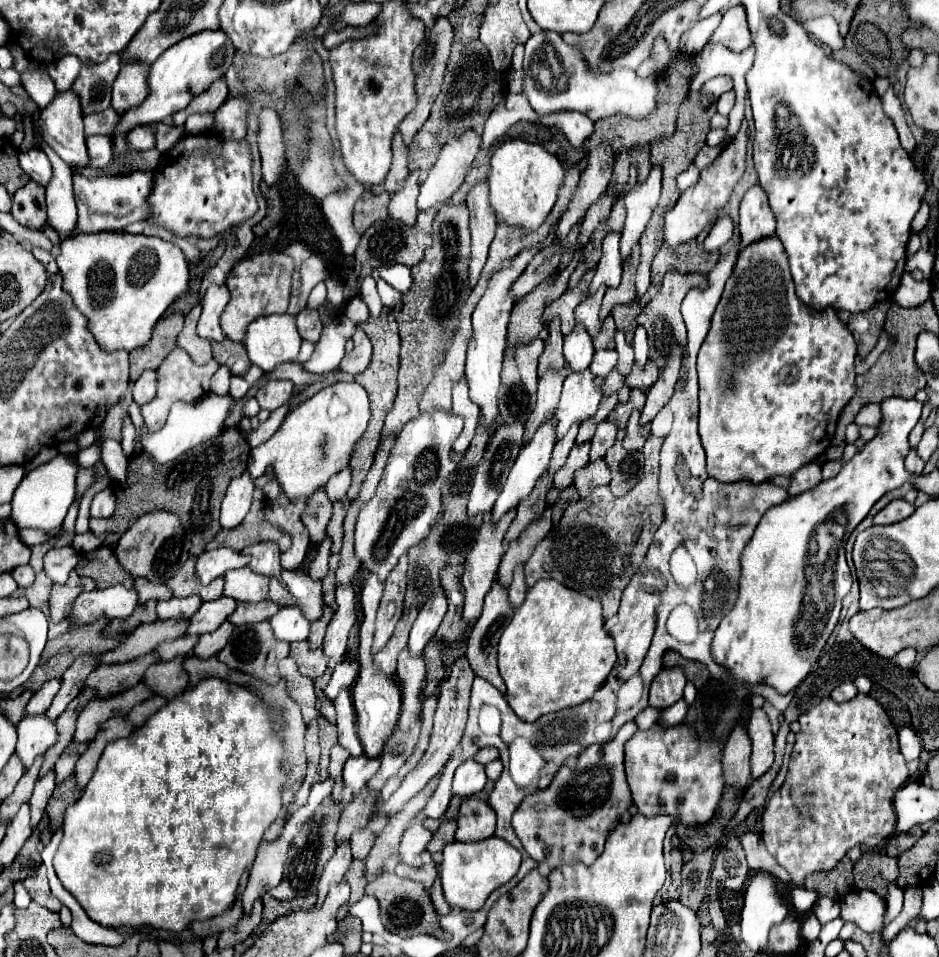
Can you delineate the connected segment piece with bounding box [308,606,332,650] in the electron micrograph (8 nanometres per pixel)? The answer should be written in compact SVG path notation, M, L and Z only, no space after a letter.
M324 606L324 612L322 612L322 618L318 618L316 622L312 622L310 626L310 636L308 636L308 642L310 642L310 648L316 650L322 646L322 640L324 640L324 632L326 632L326 626L332 618L332 610L328 606Z

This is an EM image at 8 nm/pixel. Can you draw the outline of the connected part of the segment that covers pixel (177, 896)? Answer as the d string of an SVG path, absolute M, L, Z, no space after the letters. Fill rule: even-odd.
M220 678L200 680L194 688L188 688L188 690L184 690L182 694L174 696L174 698L172 698L166 706L162 706L154 716L150 716L150 718L144 722L144 726L140 726L138 730L134 730L132 736L128 736L128 738L124 738L124 740L116 740L116 744L108 744L108 748L104 750L104 754L102 754L102 758L100 758L100 762L98 762L98 766L96 766L96 770L94 770L88 786L84 788L80 800L72 806L72 810L66 810L66 814L64 814L64 838L62 838L62 844L60 844L60 848L58 848L56 856L54 856L54 868L56 868L56 874L58 874L60 882L62 882L64 888L82 904L82 908L86 910L86 914L88 914L94 922L98 922L98 924L102 924L102 926L106 926L106 928L152 926L152 928L162 928L162 930L170 930L170 932L182 932L182 930L184 930L190 922L194 922L194 920L206 920L206 918L212 918L212 916L220 916L220 914L226 912L226 910L232 906L232 902L236 900L238 882L240 882L242 874L254 864L254 860L256 860L256 856L258 856L258 846L260 846L260 842L262 842L262 836L264 836L266 828L282 814L282 796L284 796L284 792L290 790L290 788L298 782L298 778L300 778L300 774L296 774L294 768L292 768L292 770L286 768L286 758L284 758L284 754L286 754L284 740L278 736L278 732L276 732L276 728L274 728L272 708L270 708L268 704L264 704L262 698L258 698L256 694L252 694L250 690L246 690L246 688L242 688L242 686L230 684L230 682L220 680Z

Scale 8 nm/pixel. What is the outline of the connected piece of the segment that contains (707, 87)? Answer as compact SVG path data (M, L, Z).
M718 76L718 78L712 78L702 84L702 92L708 96L714 96L714 98L718 98L720 94L724 94L728 90L732 90L732 80L728 76Z

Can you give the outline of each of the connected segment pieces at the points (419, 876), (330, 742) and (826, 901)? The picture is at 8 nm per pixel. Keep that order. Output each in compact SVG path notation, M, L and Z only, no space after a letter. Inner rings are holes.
M422 852L422 866L420 868L414 868L414 866L408 866L408 864L398 864L396 866L396 874L400 878L422 882L424 888L430 890L432 884L434 884L434 880L438 878L438 868L436 868L432 856L428 852Z
M320 716L318 720L320 724L320 744L322 744L322 758L320 758L320 780L328 778L328 762L330 762L330 748L338 742L336 740L336 726L330 724L324 716Z
M820 898L814 904L814 912L816 912L818 920L824 924L824 922L830 922L830 920L834 920L834 918L840 916L840 904L834 902L832 898Z

